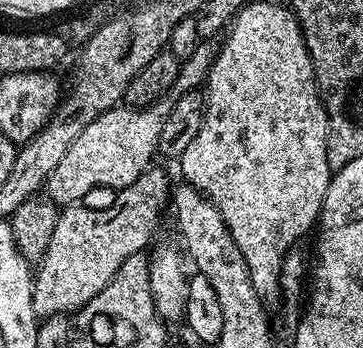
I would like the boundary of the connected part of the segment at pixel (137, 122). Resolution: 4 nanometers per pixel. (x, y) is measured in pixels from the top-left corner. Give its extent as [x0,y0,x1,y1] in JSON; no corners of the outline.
[44,39,219,205]

